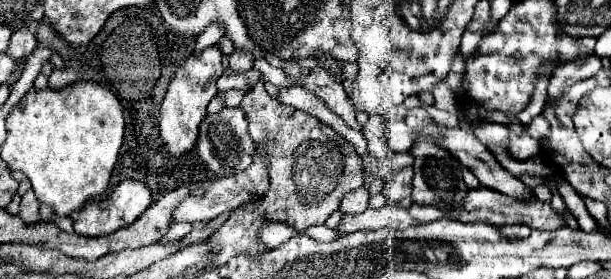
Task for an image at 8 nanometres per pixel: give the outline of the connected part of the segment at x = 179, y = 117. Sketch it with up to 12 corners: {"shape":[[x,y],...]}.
{"shape":[[221,50],[193,52],[161,102],[171,156],[195,148],[223,74]]}

